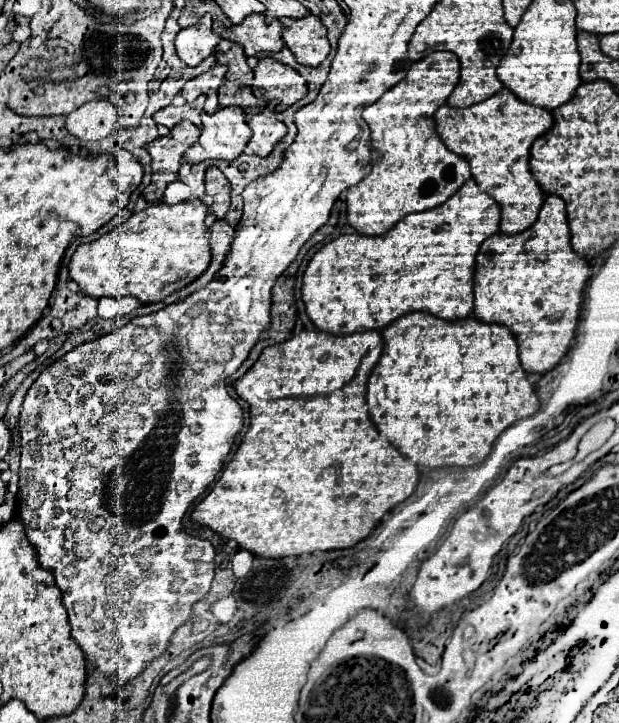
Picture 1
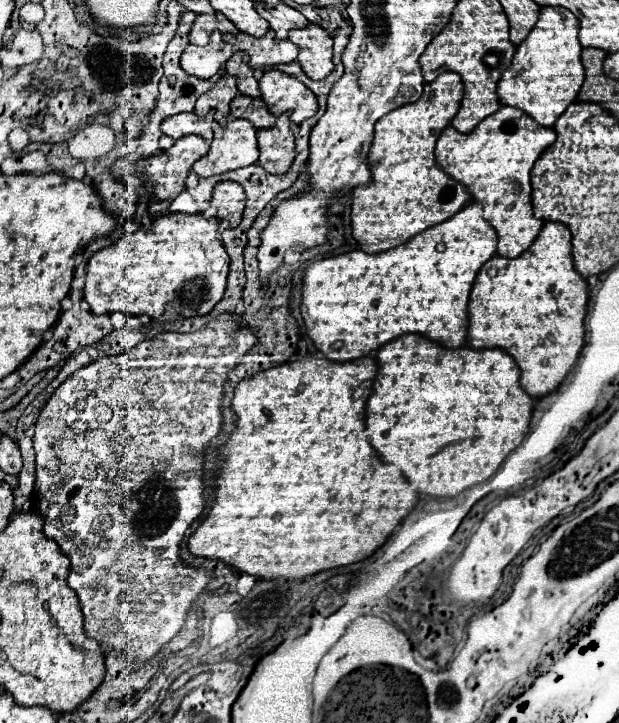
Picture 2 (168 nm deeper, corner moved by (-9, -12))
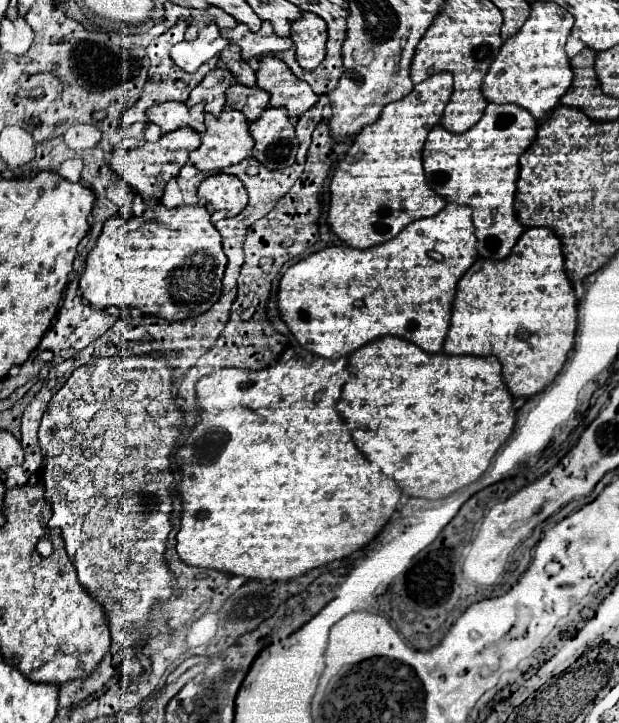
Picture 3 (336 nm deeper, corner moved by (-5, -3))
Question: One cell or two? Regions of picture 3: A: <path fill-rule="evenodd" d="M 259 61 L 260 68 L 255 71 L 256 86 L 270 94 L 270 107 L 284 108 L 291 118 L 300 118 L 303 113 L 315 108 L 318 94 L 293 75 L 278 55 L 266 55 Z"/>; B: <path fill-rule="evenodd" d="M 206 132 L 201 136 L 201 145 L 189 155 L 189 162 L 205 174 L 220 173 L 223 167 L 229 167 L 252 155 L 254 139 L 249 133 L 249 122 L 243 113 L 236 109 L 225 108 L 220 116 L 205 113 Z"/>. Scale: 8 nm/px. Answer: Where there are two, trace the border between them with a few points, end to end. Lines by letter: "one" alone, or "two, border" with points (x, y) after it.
A: one
B: one

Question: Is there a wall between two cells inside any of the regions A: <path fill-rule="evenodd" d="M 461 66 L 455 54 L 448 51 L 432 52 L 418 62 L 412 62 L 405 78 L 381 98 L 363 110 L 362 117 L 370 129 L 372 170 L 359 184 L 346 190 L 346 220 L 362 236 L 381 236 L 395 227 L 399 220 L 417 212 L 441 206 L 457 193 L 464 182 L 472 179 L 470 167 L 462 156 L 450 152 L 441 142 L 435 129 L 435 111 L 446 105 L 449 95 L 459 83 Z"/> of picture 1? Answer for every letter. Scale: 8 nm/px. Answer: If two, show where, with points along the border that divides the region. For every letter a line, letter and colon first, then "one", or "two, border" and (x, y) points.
A: one

